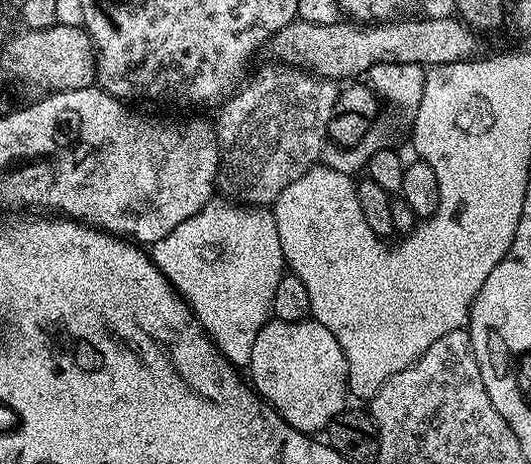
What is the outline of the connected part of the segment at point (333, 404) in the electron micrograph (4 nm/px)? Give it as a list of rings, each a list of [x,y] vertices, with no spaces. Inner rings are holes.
[[[268,320],[261,328],[261,332],[257,332],[257,340],[253,344],[253,356],[249,367],[250,385],[258,392],[260,398],[263,398],[276,410],[276,412],[287,421],[293,428],[297,428],[303,434],[312,436],[318,435],[320,432],[326,431],[328,424],[332,422],[339,413],[345,409],[349,402],[349,391],[347,389],[347,361],[345,360],[345,352],[341,352],[341,344],[337,344],[337,336],[333,336],[333,332],[329,332],[329,328],[325,328],[320,322],[314,320],[304,320],[302,322],[280,322],[278,320]]]

